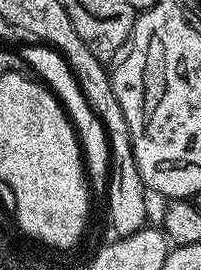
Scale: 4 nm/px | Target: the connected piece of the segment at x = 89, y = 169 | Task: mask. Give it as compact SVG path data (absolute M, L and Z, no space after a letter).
M28 43L32 45L19 46L18 52L20 60L25 66L33 65L36 68L35 76L43 84L47 85L60 104L64 106L65 113L68 114L68 120L71 121L76 136L80 139L82 156L86 166L86 180L93 194L105 192L109 178L109 147L107 133L104 130L103 123L99 121L98 115L90 109L90 104L86 103L83 93L76 82L75 75L70 71L70 67L64 62L64 57L57 49L43 43Z

